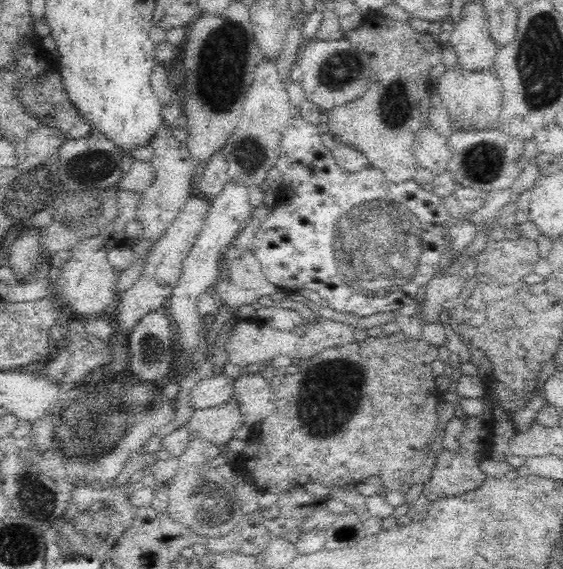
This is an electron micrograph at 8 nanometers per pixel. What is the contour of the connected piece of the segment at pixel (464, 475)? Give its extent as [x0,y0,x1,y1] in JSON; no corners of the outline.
[422,410,494,500]

